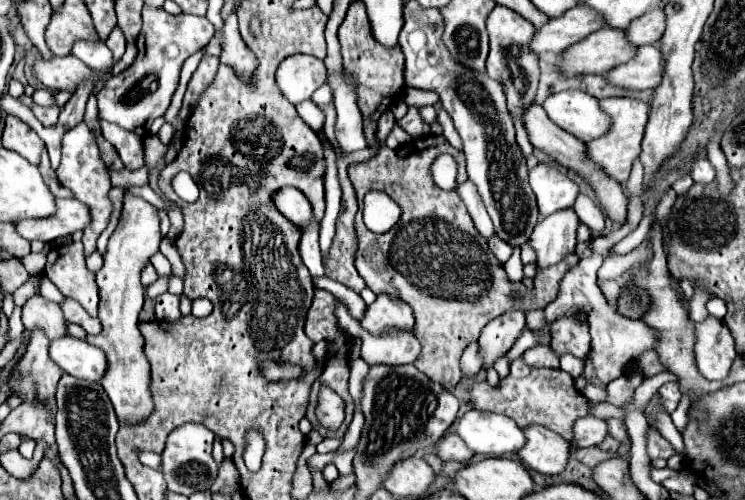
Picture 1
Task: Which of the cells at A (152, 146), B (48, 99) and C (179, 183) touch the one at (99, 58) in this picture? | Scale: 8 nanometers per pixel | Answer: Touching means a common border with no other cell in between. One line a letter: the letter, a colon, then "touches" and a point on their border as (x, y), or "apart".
A: apart
B: apart
C: apart

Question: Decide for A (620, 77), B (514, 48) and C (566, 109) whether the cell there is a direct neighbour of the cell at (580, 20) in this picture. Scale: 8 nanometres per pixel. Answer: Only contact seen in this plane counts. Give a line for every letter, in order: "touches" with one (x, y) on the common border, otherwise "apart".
A: apart
B: touches (531, 48)
C: apart

